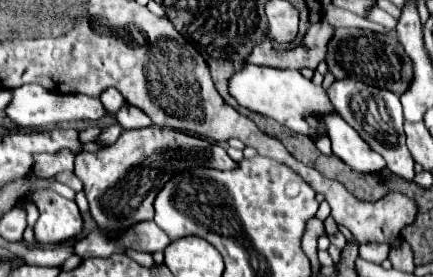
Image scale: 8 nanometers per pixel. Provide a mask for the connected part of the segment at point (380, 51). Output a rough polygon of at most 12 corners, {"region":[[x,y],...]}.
{"region":[[335,29],[327,65],[403,95],[413,63],[393,35]]}

